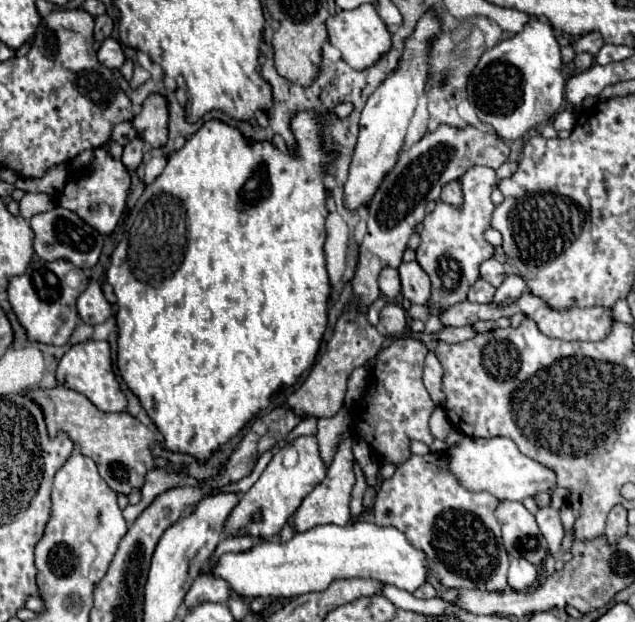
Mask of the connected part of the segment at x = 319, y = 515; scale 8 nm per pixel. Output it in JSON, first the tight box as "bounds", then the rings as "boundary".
{"bounds":[291,435,355,531],"boundary":[[[345,435],[345,439],[339,445],[339,451],[329,465],[329,471],[325,479],[303,499],[301,507],[295,511],[291,523],[295,525],[295,531],[307,531],[307,527],[315,527],[319,523],[339,523],[347,525],[351,517],[351,491],[355,487],[355,473],[353,473],[353,453],[351,453],[351,437]]]}

